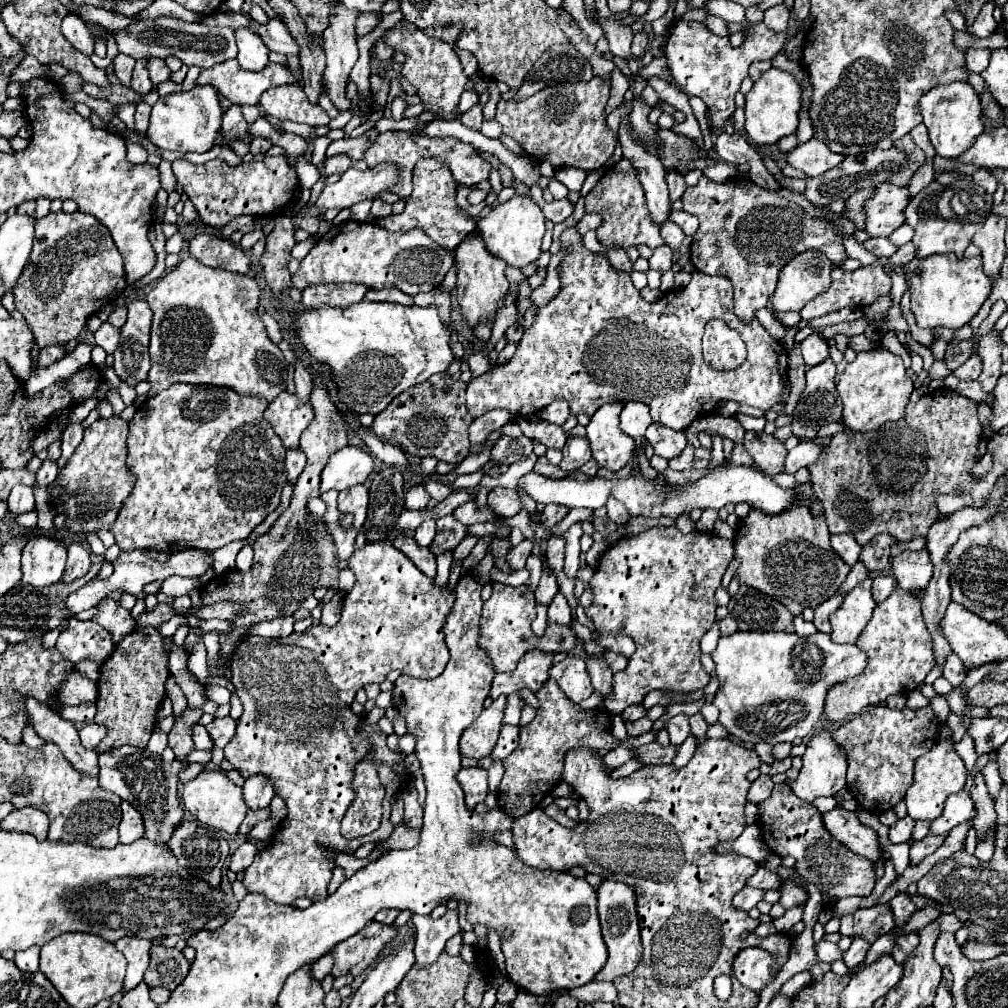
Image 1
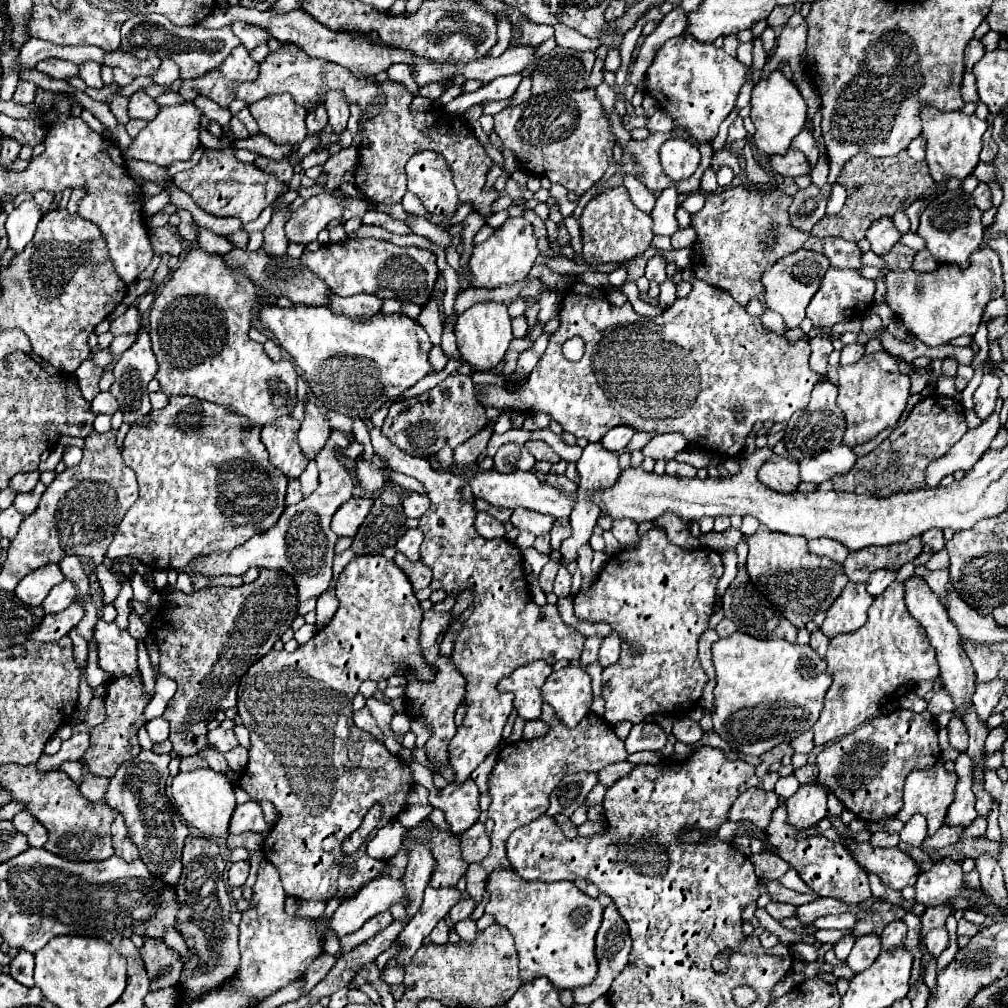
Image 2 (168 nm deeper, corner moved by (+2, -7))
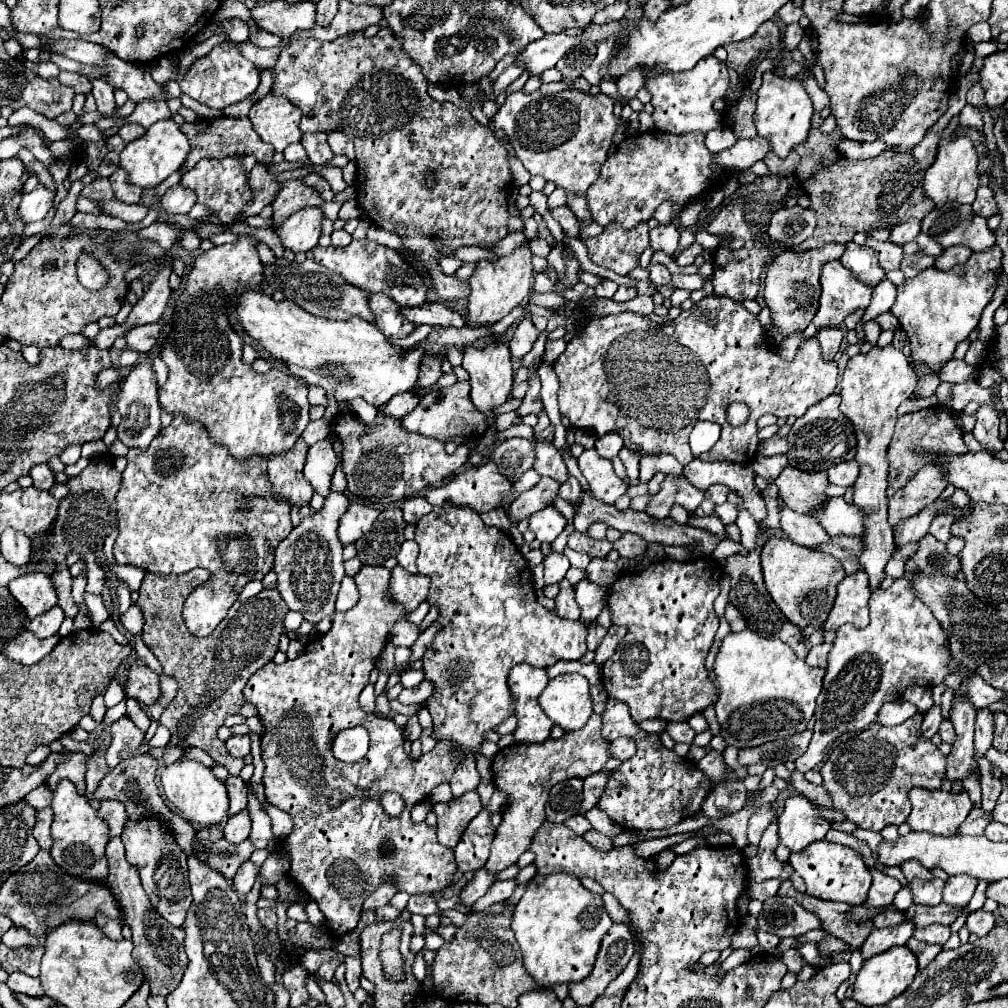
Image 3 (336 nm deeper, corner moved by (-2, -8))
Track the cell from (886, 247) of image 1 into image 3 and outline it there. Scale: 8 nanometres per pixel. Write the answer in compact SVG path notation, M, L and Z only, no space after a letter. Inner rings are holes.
M906 243L904 245L904 259L902 259L902 273L910 279L914 275L918 275L920 271L928 269L934 265L934 257L924 255L924 251L920 251L920 247L916 243Z

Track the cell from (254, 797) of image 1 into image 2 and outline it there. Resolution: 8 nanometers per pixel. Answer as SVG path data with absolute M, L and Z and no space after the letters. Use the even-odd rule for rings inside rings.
M250 800L246 804L236 806L236 810L232 814L230 834L242 834L246 830L260 832L260 834L266 834L270 830L270 824L264 820L260 802L256 802L256 800Z

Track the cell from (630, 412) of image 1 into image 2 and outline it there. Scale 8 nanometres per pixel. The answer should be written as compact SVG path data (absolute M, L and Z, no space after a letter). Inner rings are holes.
M616 426L616 428L612 428L612 430L602 438L602 446L604 446L606 450L616 450L616 452L620 452L620 450L626 448L626 444L628 444L630 438L632 438L632 434L634 434L632 426Z

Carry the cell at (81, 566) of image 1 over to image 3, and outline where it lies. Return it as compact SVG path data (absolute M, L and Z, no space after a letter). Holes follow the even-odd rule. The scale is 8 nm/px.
M56 605L48 613L34 617L28 625L28 631L32 631L36 635L36 639L46 639L46 637L52 637L58 633L62 621L64 621L64 611Z

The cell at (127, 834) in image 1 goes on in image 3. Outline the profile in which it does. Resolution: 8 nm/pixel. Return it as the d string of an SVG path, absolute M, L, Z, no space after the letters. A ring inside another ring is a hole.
M112 839L106 847L106 857L108 857L108 889L112 891L114 899L118 899L118 907L122 909L122 919L130 925L132 929L132 943L134 943L134 955L138 963L144 969L144 975L150 983L152 995L162 995L168 997L178 985L184 975L184 967L188 965L186 951L184 951L184 929L172 927L160 913L152 907L148 895L144 893L140 885L140 877L136 867L132 867L126 861L124 853L124 843L122 839Z

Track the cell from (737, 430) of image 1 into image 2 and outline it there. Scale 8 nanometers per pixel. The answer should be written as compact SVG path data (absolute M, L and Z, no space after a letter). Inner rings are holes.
M670 432L670 434L660 434L656 436L654 440L650 440L646 446L644 446L644 456L650 456L654 460L670 460L674 458L676 452L684 450L686 448L686 438L684 434L680 432Z

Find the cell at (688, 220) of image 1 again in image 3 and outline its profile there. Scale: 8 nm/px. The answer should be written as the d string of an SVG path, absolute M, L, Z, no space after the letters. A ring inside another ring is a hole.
M694 243L694 245L690 245L688 249L684 249L680 255L678 255L678 259L676 259L676 263L680 265L680 267L686 267L686 265L692 265L694 263L694 259L698 257L698 255L702 255L702 247L698 245L698 243Z

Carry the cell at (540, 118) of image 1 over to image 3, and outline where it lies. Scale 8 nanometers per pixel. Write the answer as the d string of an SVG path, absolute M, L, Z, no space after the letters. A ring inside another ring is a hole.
M568 89L558 93L554 99L548 99L542 91L516 91L506 97L506 103L500 105L498 113L494 115L494 127L504 129L522 165L530 171L530 175L542 175L546 181L562 187L568 195L566 205L574 211L582 225L592 223L584 195L588 187L598 179L600 167L608 157L606 153L616 131L616 117L612 109L614 101L604 93L592 97L588 93ZM548 119L552 123L550 129L546 127Z

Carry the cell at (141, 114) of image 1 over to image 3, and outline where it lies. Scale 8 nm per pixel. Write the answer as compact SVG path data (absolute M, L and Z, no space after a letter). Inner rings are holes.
M126 123L126 125L122 125L122 127L120 127L120 131L118 131L118 135L120 135L126 143L130 143L130 141L134 141L134 139L142 137L144 133L146 133L146 129L144 129L144 127L140 127L138 123Z

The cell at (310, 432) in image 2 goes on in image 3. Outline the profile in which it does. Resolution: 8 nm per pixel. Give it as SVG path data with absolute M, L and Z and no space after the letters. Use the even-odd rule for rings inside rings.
M324 439L310 447L306 467L304 467L304 477L308 479L312 489L324 499L328 497L336 465L338 465L338 455L332 447L332 441Z

